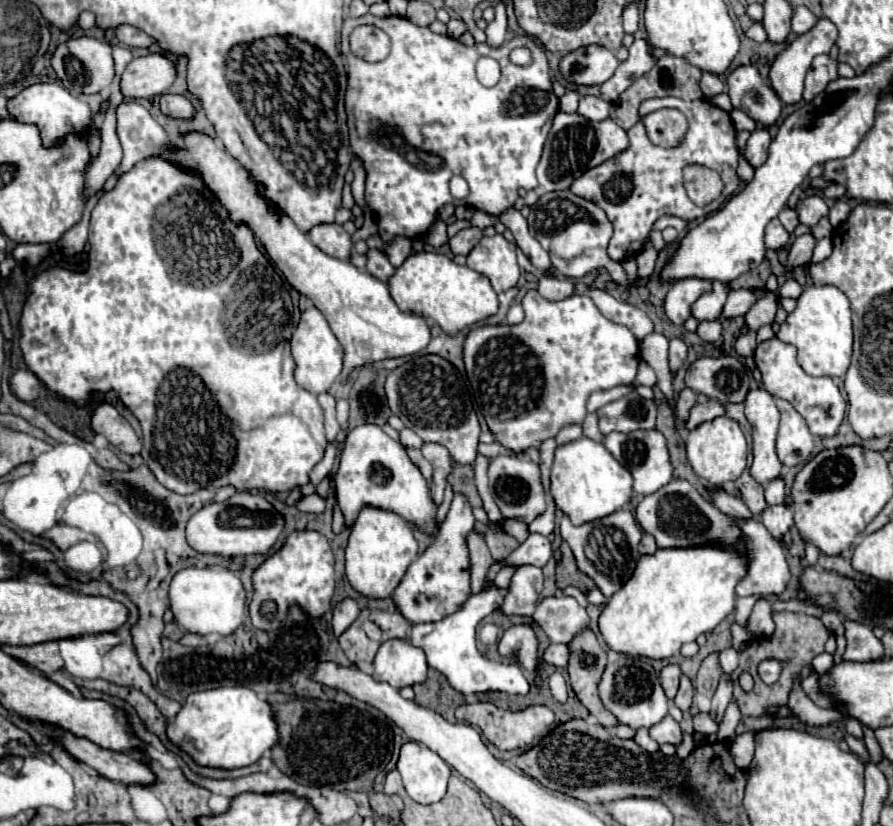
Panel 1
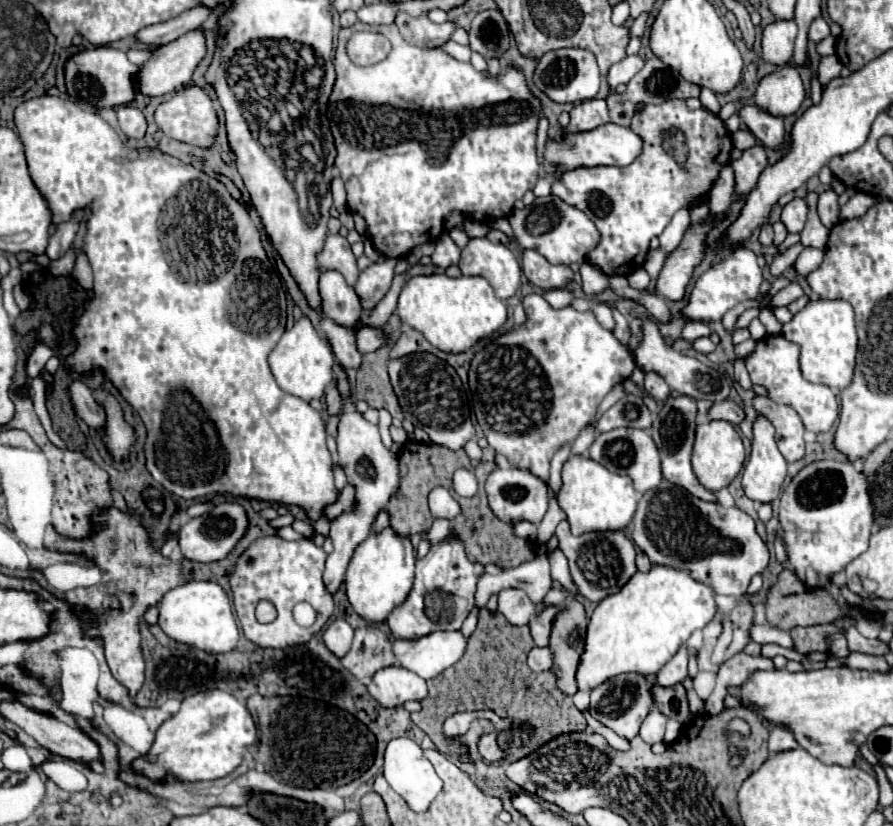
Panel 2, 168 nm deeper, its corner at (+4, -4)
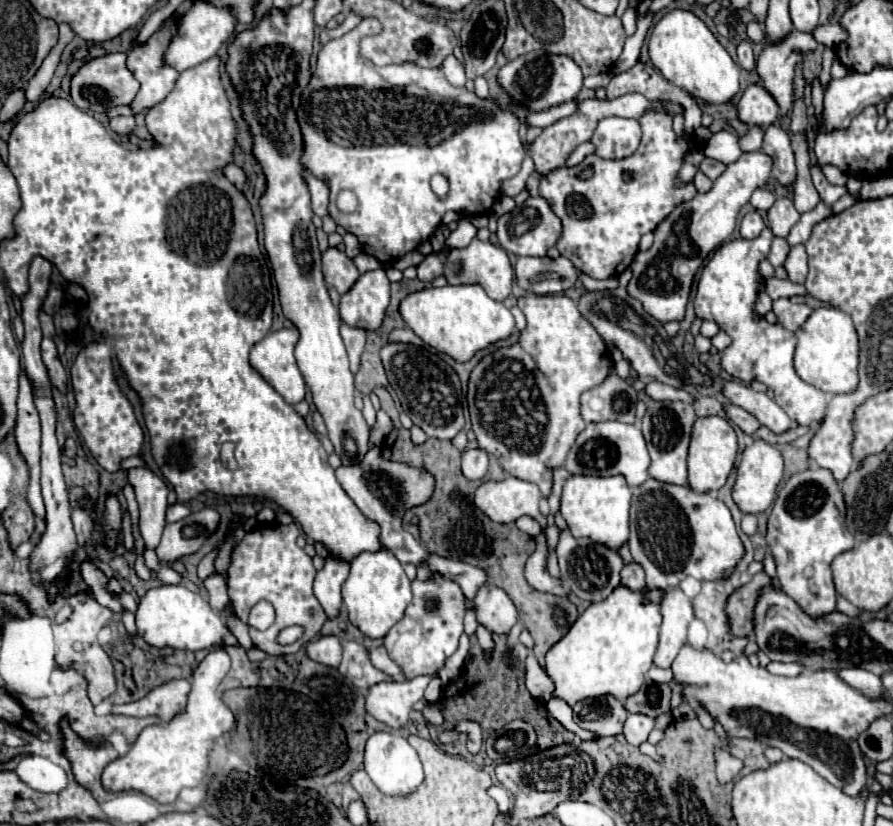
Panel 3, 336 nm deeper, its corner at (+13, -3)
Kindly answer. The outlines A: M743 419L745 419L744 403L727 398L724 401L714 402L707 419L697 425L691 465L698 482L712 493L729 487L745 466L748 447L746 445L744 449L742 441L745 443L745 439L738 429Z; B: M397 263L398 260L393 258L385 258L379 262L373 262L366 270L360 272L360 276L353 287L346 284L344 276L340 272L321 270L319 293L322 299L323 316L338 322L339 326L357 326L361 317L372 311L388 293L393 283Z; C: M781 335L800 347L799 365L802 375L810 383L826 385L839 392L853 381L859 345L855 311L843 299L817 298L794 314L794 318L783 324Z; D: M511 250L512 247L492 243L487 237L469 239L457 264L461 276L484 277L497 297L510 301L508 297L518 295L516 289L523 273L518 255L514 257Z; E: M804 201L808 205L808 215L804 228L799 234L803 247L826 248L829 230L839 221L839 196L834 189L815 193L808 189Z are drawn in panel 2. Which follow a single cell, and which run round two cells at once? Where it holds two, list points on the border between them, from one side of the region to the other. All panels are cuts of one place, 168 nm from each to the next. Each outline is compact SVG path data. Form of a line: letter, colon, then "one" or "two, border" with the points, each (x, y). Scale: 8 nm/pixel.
A: two, border (707, 419), (727, 420), (737, 427)
B: two, border (353, 286), (353, 290), (365, 313)
C: one
D: one
E: two, border (819, 195), (816, 212), (828, 230)

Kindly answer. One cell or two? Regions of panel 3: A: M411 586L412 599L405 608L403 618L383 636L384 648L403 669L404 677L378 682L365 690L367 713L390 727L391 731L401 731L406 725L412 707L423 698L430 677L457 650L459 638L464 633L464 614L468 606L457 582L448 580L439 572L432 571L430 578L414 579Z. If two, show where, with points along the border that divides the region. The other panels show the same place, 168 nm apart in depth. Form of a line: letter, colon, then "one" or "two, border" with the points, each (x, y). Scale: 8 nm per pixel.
A: two, border (430, 676), (420, 674), (408, 679), (403, 678)

